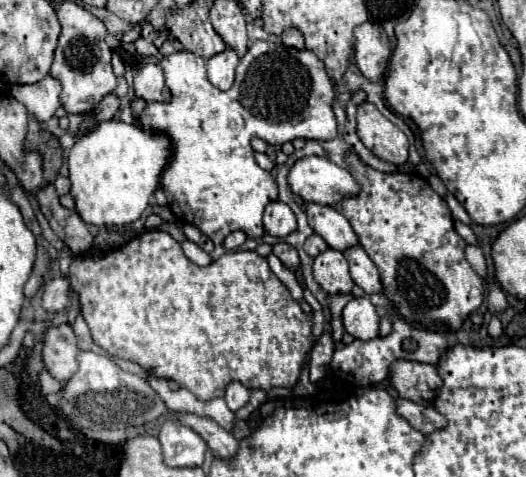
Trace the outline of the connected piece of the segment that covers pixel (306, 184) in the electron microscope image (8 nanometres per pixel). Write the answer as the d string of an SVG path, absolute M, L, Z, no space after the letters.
M304 157L290 169L288 183L296 195L306 203L336 205L348 195L358 195L360 185L352 179L352 173L328 157Z

